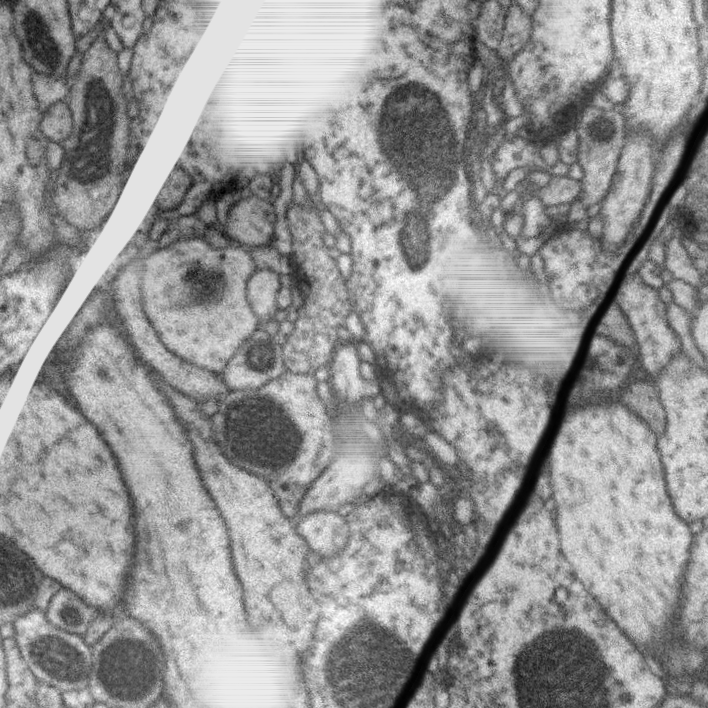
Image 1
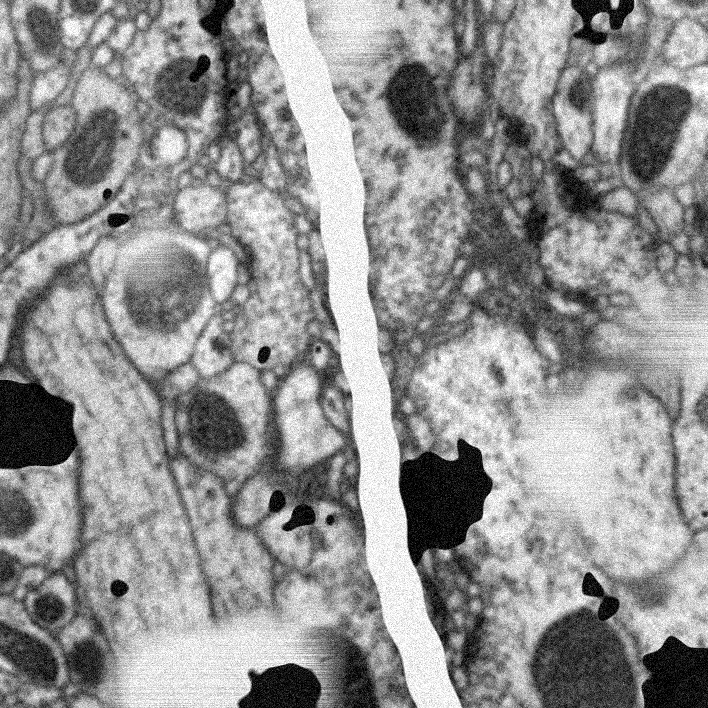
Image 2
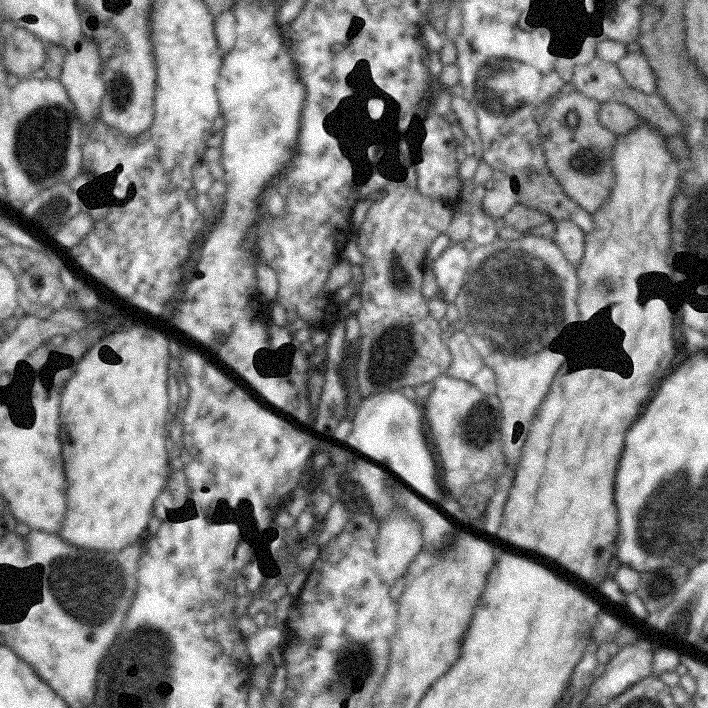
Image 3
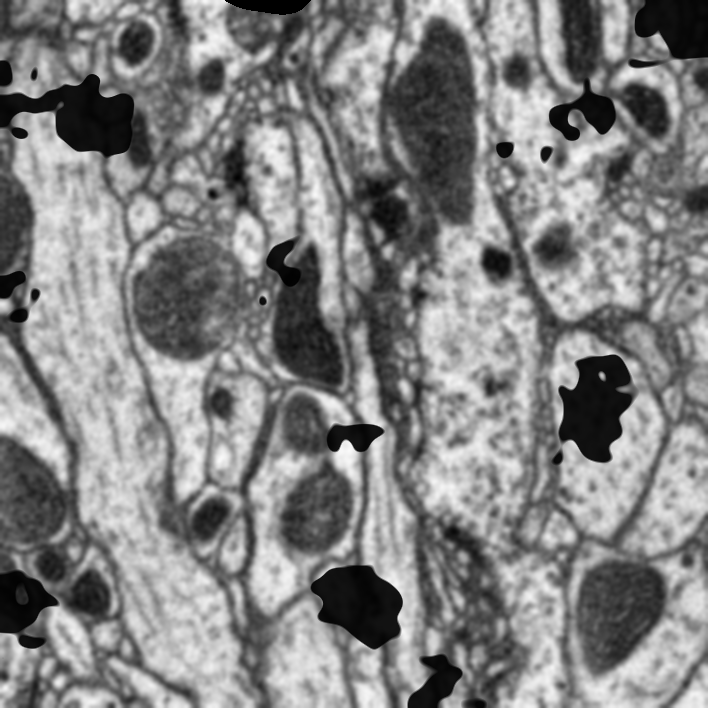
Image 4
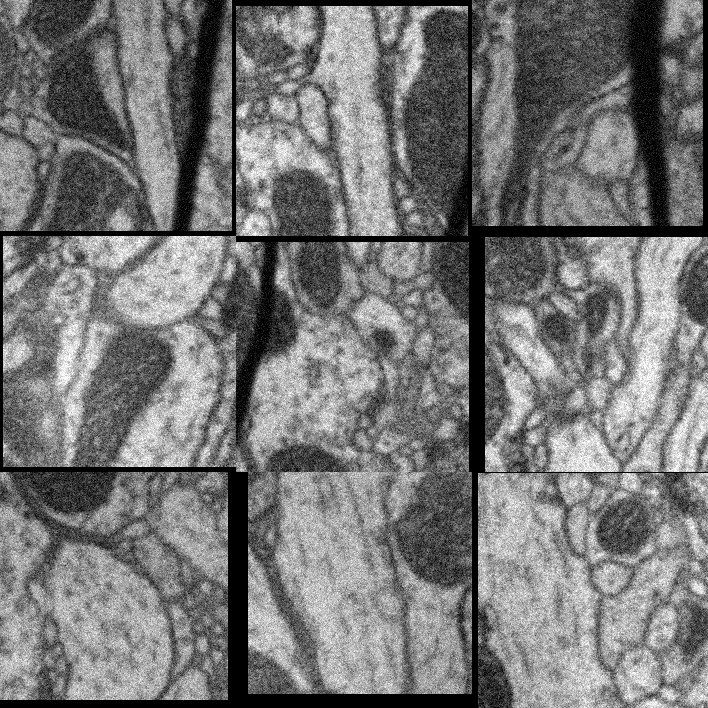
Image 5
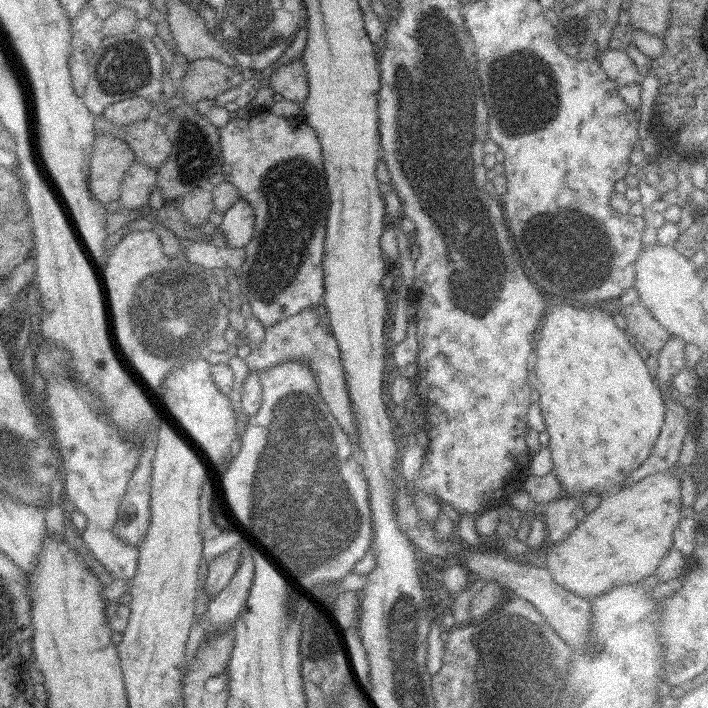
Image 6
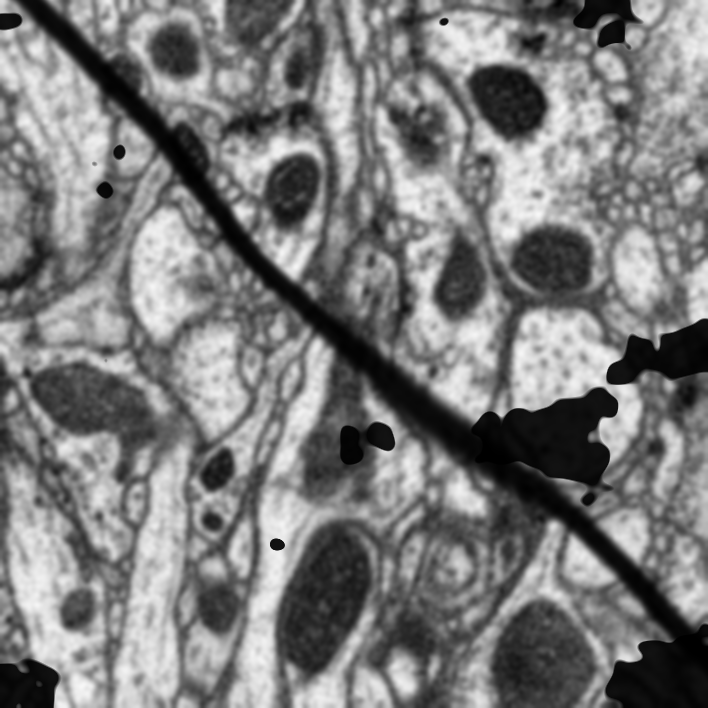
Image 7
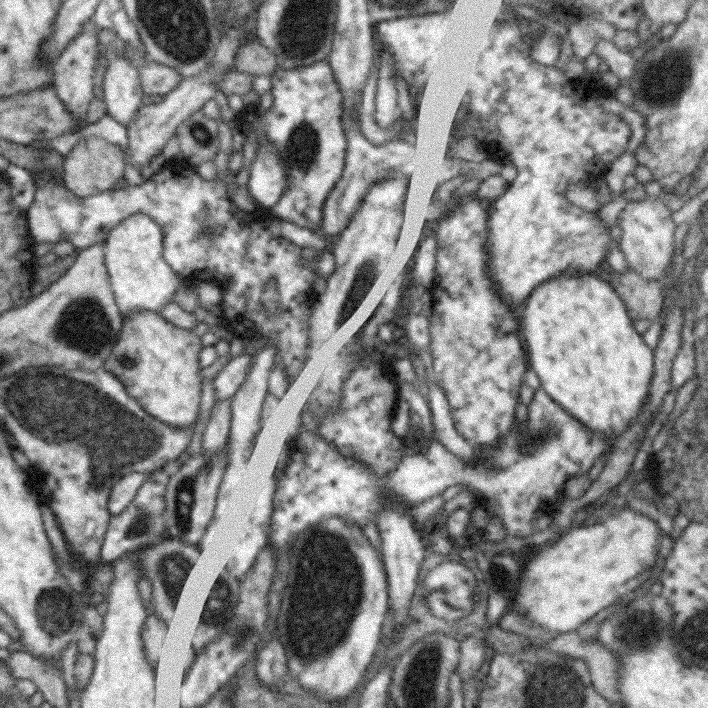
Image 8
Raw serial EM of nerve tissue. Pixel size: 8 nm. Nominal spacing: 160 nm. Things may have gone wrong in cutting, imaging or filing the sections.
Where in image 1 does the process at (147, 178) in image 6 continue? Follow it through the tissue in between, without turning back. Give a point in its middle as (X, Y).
(197, 384)

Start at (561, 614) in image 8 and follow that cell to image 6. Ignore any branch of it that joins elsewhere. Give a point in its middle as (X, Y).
(625, 540)

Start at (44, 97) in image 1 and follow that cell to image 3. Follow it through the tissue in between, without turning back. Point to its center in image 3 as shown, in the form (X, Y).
(634, 69)

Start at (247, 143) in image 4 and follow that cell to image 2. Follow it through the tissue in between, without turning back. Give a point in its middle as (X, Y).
(249, 139)

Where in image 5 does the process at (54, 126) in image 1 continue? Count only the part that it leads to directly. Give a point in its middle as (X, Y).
(611, 579)

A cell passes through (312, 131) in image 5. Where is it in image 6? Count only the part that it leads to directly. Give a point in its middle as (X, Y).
(291, 80)

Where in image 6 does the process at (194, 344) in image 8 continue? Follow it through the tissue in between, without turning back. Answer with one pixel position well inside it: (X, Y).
(203, 419)

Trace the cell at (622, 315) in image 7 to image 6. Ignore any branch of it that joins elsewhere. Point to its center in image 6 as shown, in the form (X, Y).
(654, 336)

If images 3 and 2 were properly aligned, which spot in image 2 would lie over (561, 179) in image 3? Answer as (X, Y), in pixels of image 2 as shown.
(125, 175)

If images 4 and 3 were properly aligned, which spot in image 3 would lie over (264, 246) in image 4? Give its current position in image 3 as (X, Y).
(433, 262)

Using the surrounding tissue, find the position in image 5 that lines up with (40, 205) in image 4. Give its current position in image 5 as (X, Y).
(524, 678)

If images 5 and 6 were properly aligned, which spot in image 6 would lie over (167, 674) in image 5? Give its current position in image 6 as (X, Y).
(653, 452)

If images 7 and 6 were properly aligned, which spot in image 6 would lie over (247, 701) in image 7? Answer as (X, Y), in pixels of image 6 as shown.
(252, 701)

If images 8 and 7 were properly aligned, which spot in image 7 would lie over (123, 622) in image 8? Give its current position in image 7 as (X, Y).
(143, 619)

